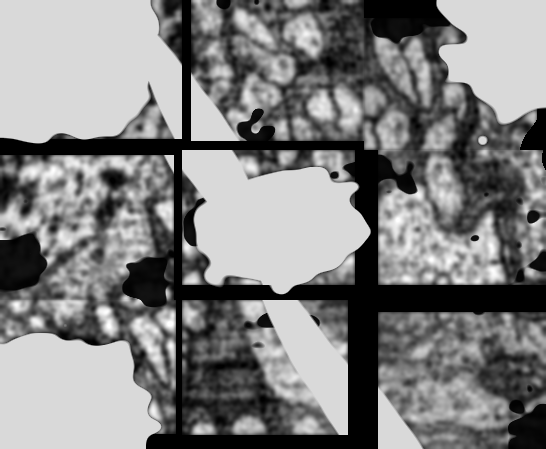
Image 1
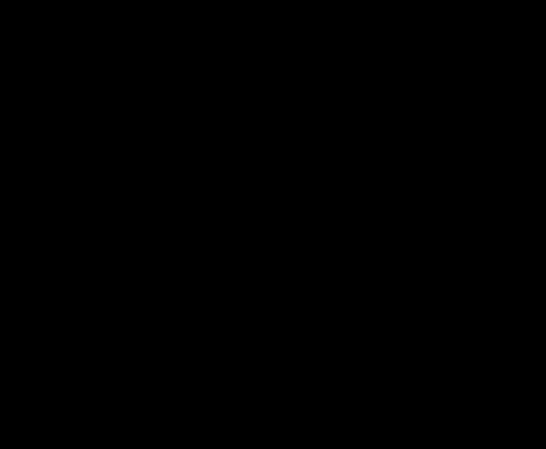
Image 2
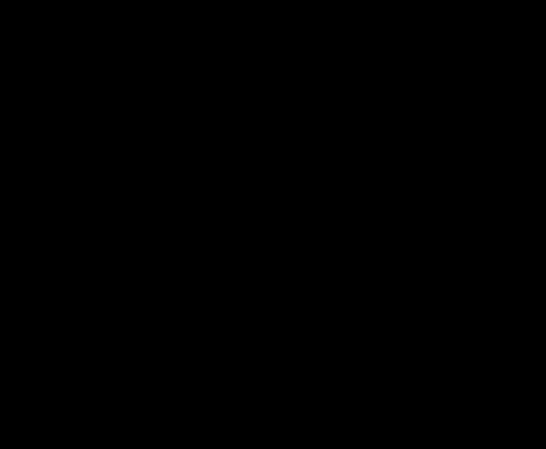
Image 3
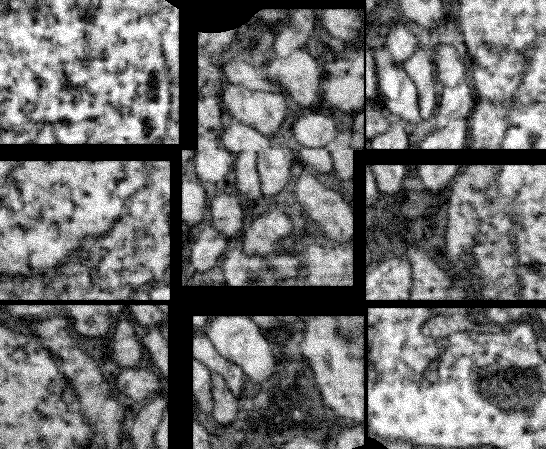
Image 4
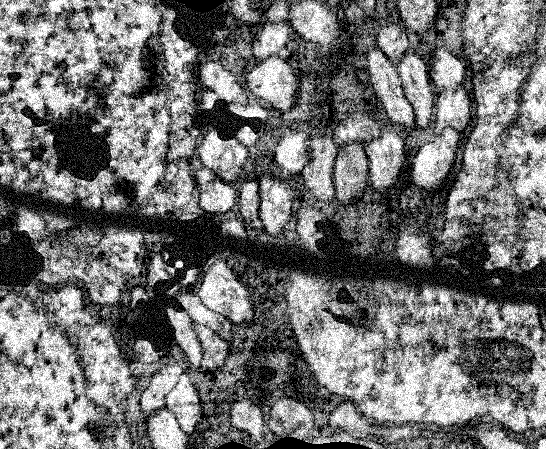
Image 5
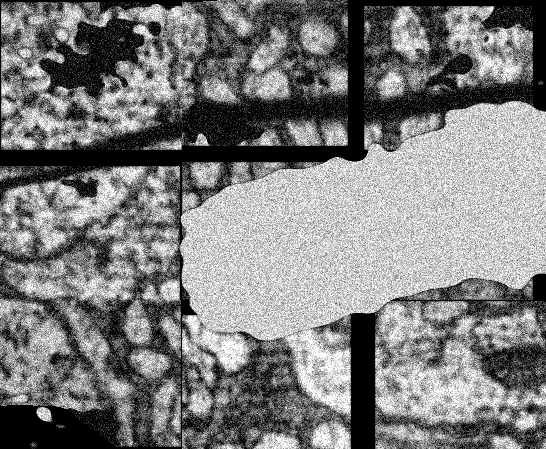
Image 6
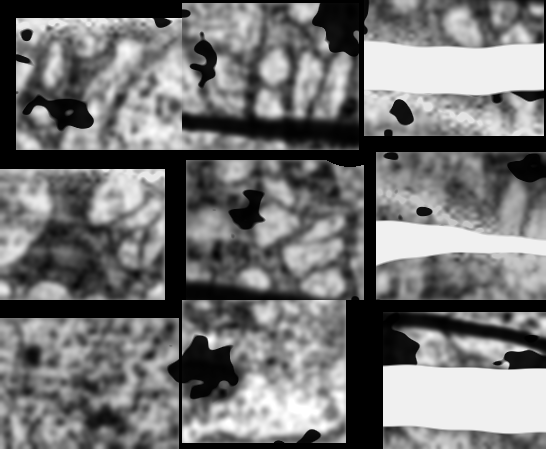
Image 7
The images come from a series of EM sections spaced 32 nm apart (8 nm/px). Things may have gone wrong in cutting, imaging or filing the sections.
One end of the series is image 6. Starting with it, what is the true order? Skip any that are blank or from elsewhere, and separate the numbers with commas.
6, 4, 7, 5, 1

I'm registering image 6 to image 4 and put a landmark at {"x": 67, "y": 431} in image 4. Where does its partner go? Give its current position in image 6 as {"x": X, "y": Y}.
{"x": 77, "y": 404}

